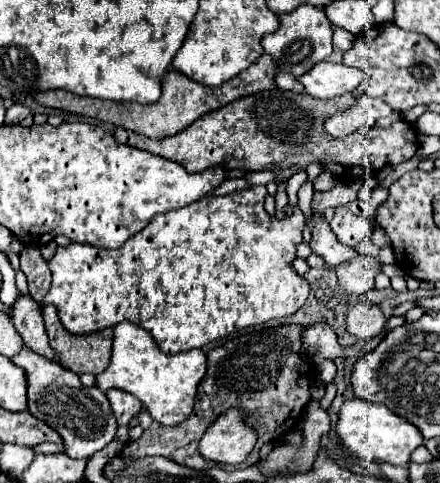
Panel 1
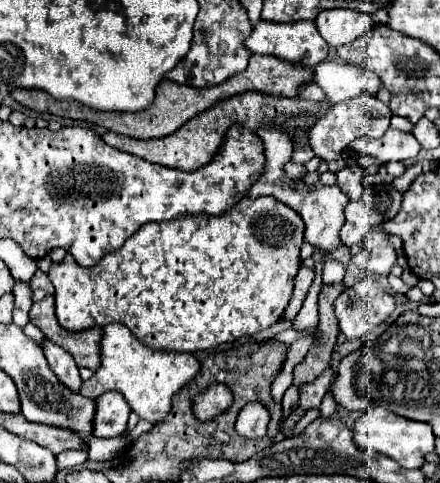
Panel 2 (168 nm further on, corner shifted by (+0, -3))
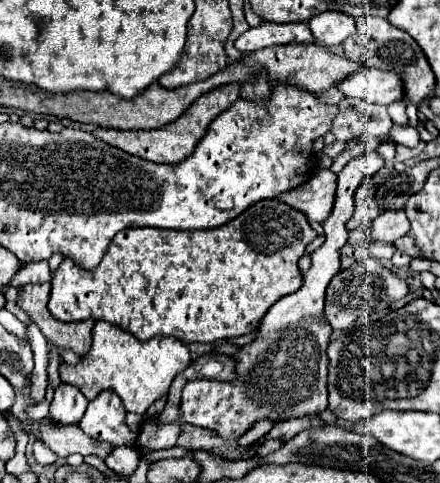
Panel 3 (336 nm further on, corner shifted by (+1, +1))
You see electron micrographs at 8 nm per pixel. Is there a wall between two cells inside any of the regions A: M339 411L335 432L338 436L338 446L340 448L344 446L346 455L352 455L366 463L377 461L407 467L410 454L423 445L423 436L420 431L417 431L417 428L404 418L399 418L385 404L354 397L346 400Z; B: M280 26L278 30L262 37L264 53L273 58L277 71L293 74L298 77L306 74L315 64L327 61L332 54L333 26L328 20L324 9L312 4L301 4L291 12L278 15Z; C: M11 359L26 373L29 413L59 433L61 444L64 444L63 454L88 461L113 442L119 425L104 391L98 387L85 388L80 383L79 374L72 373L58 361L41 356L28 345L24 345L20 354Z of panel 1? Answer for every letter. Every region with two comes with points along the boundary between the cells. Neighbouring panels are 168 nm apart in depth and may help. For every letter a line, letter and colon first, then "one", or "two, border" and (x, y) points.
A: one
B: one
C: one

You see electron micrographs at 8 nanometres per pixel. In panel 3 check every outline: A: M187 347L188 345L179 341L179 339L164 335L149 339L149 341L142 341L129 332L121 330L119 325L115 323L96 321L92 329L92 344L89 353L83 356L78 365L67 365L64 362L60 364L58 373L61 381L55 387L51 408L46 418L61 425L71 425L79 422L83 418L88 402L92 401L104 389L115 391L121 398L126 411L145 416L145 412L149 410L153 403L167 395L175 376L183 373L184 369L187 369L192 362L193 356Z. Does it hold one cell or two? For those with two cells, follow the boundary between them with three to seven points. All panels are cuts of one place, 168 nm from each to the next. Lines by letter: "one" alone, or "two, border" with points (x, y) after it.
A: two, border (61, 380), (77, 387), (88, 401)

